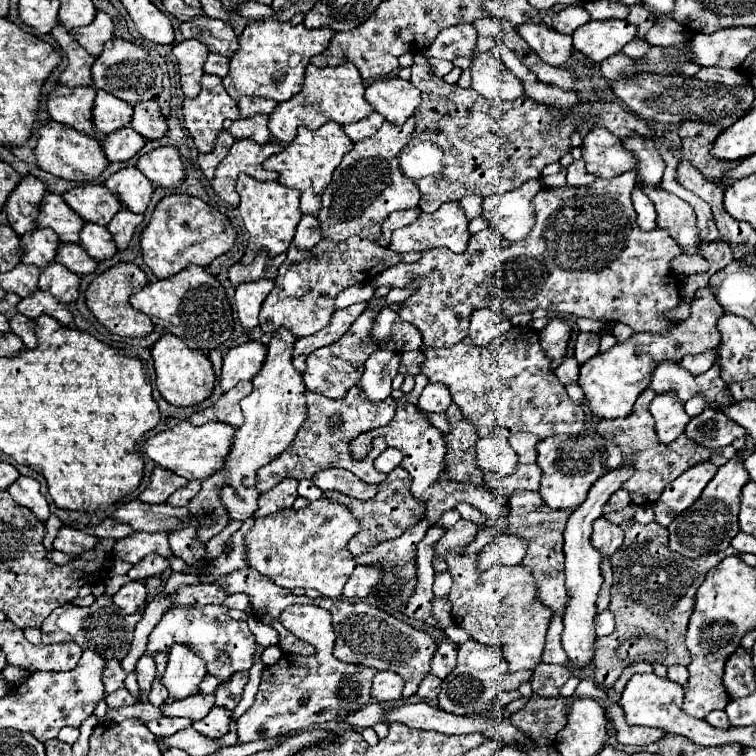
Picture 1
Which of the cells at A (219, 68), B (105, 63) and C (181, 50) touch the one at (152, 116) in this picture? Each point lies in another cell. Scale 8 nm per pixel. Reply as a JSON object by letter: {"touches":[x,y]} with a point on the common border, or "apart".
{"A":"apart","B":{"touches":[143,100]},"C":"apart"}

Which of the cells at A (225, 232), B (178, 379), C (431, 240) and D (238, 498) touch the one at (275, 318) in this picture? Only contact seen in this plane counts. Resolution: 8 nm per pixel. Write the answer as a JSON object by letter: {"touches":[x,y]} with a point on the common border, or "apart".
{"A":"apart","B":"apart","C":{"touches":[394,251]},"D":{"touches":[287,329]}}

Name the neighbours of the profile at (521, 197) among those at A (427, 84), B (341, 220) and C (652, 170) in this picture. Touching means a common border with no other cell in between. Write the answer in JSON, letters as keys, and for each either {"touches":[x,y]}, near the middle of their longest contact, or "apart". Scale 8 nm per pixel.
{"A":{"touches":[512,189]},"B":"apart","C":"apart"}

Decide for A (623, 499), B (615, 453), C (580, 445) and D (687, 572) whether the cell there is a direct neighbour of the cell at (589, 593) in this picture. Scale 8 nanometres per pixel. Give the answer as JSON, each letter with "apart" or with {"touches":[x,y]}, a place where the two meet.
{"A":{"touches":[609,498]},"B":{"touches":[616,467]},"C":{"touches":[588,491]},"D":{"touches":[593,651]}}

